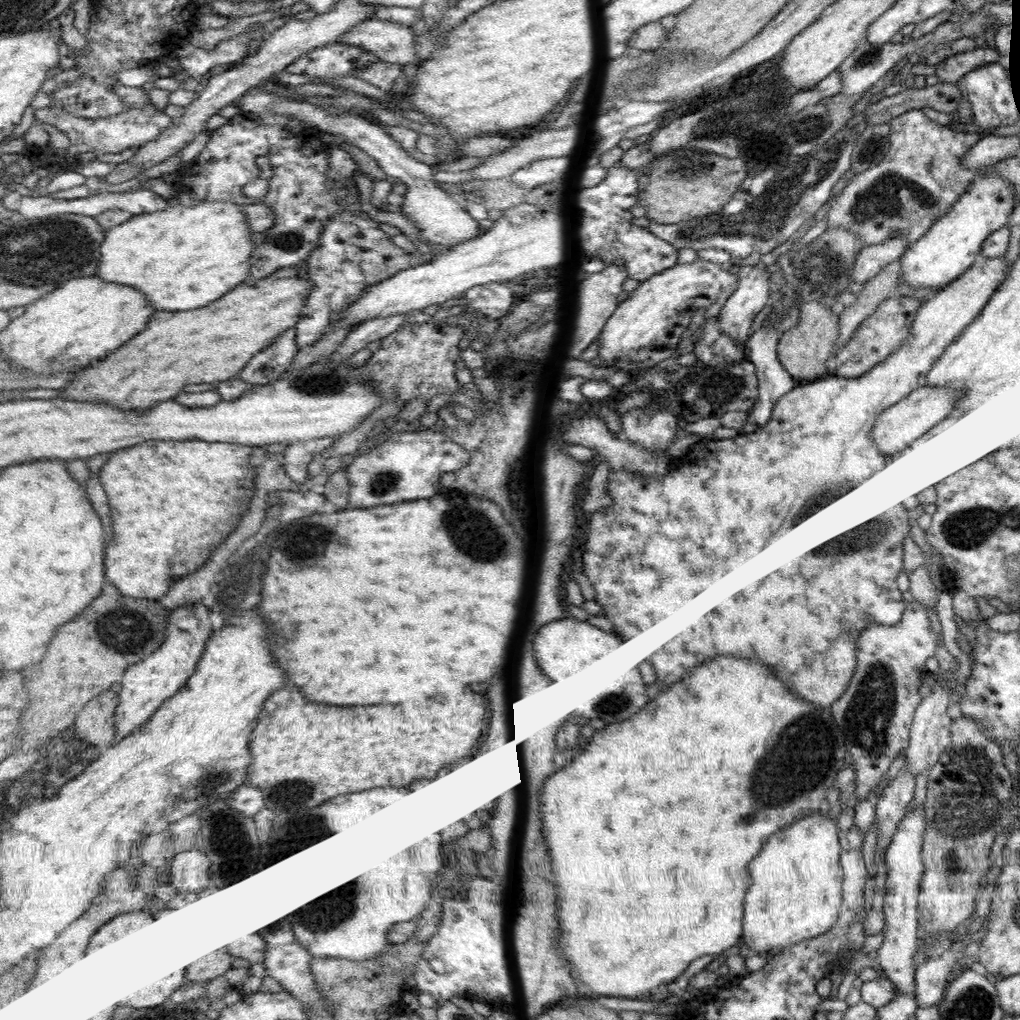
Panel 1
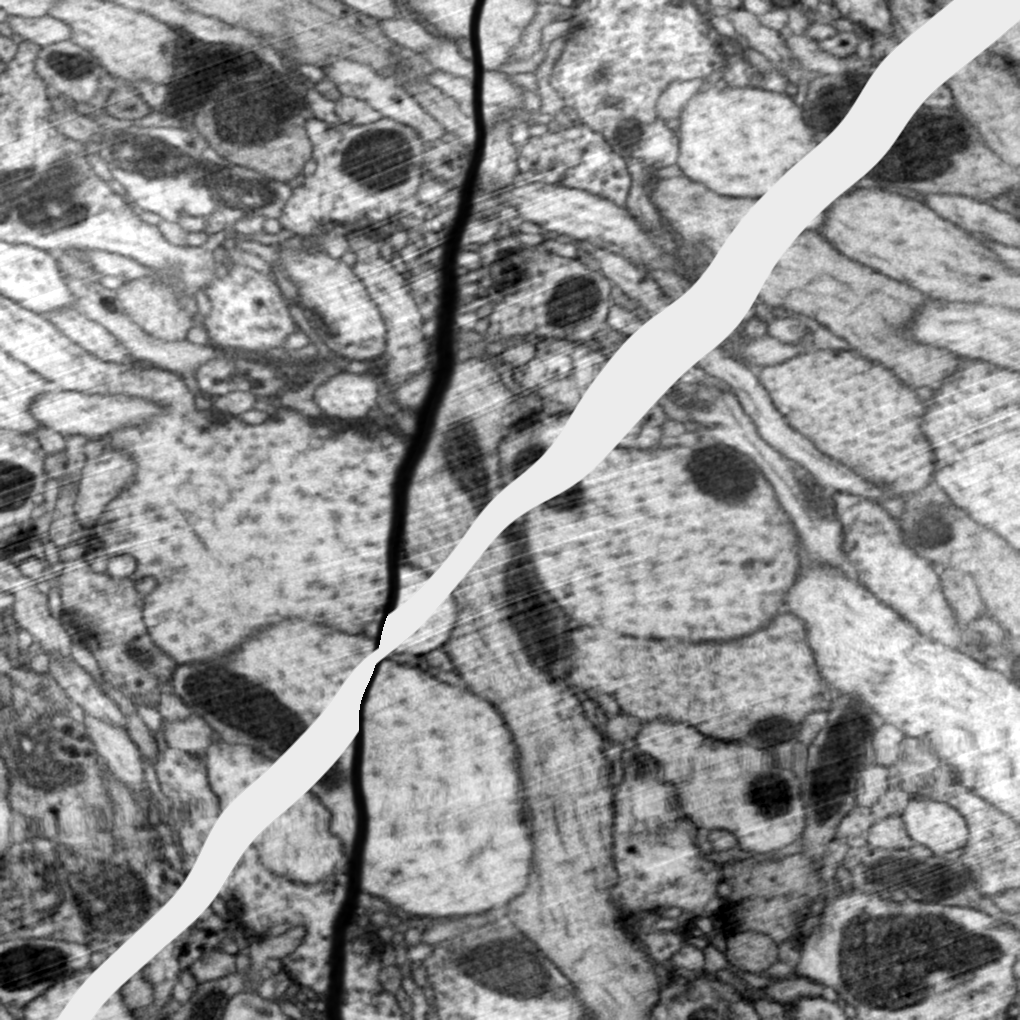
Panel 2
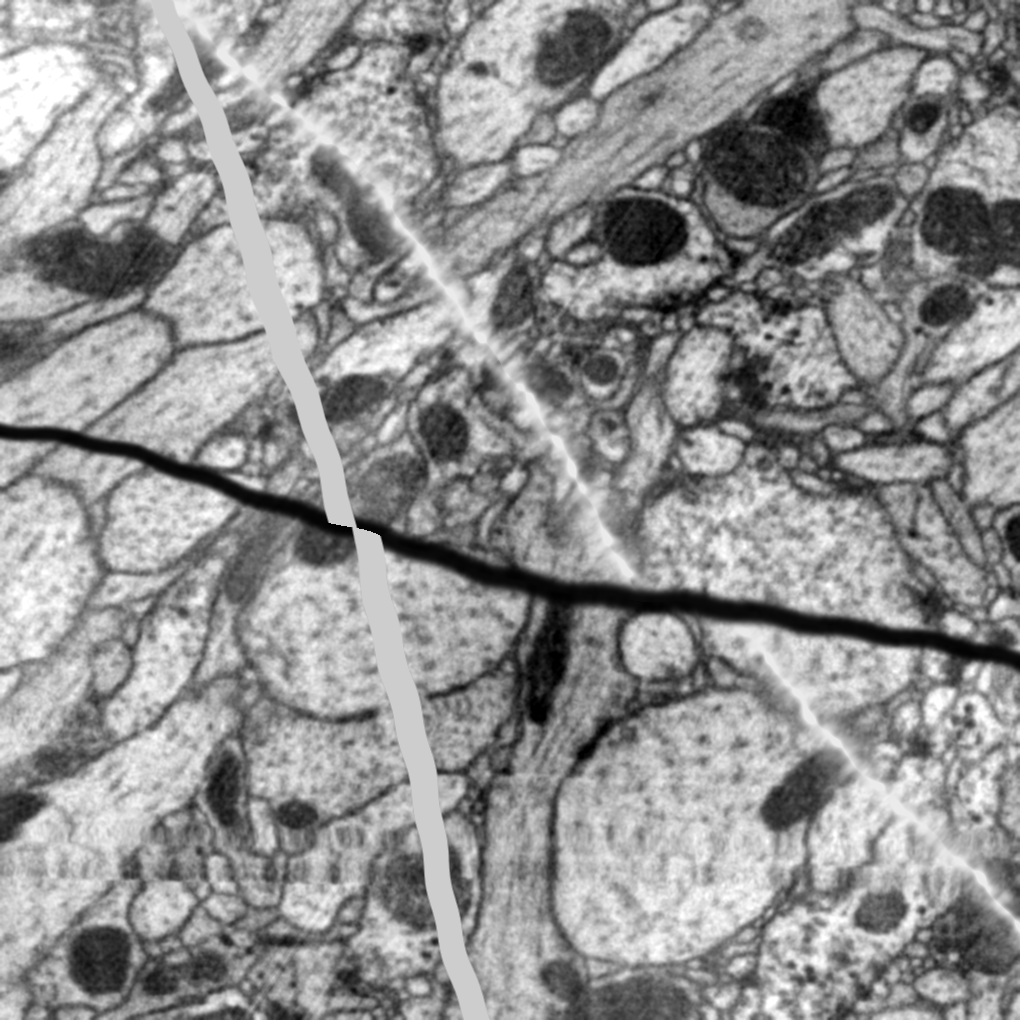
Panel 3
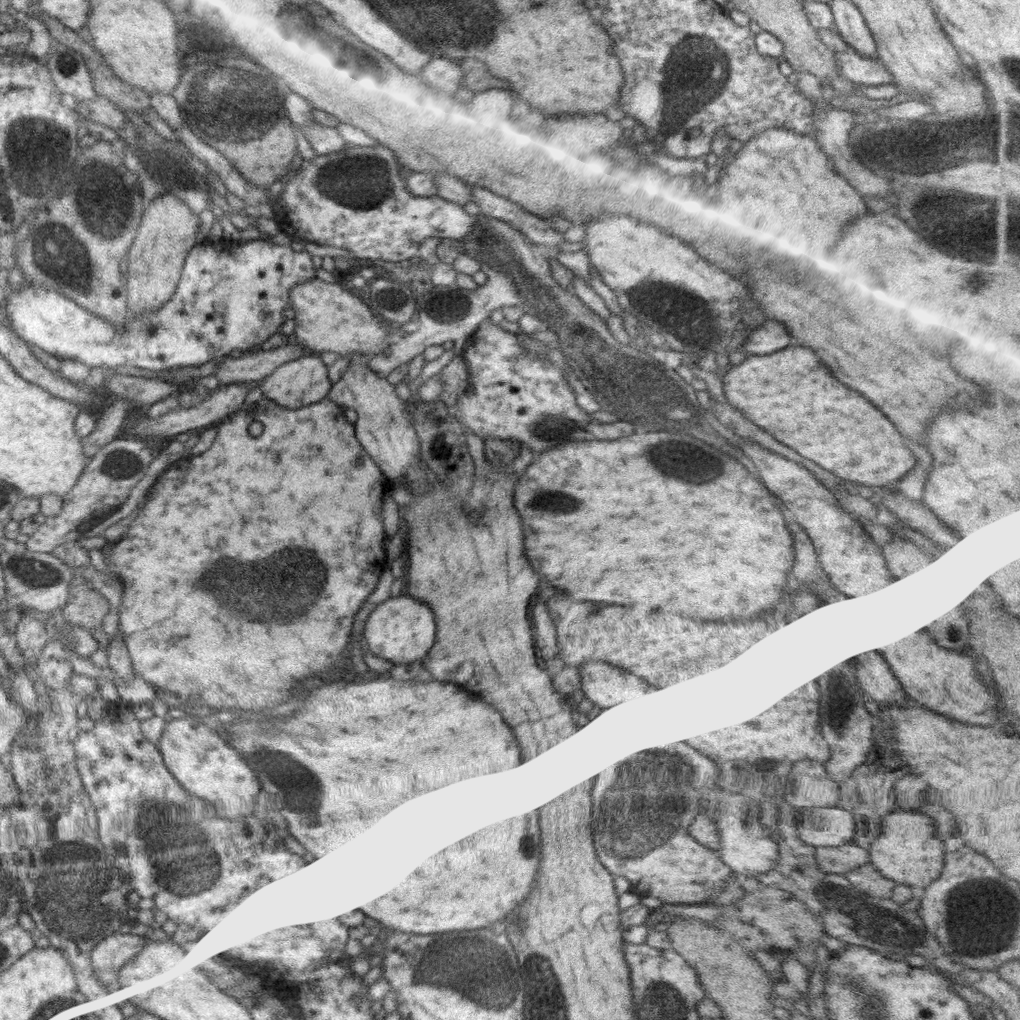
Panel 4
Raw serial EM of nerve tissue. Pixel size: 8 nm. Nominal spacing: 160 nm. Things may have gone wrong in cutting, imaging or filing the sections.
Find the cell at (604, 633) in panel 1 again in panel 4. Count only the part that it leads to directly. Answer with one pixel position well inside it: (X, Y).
(398, 631)

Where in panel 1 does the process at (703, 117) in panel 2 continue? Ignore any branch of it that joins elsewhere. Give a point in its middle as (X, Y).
(186, 255)

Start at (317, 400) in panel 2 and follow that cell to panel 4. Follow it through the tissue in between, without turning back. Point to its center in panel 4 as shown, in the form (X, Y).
(305, 380)

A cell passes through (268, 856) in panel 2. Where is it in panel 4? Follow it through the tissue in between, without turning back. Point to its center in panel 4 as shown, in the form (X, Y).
(207, 767)

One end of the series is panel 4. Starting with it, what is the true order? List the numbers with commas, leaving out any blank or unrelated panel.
4, 3, 2, 1

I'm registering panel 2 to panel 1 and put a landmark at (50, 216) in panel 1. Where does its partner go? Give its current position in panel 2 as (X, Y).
(839, 67)

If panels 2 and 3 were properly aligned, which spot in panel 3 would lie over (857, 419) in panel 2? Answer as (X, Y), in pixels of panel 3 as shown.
(189, 496)

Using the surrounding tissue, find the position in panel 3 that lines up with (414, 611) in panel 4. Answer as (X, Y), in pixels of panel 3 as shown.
(636, 628)

